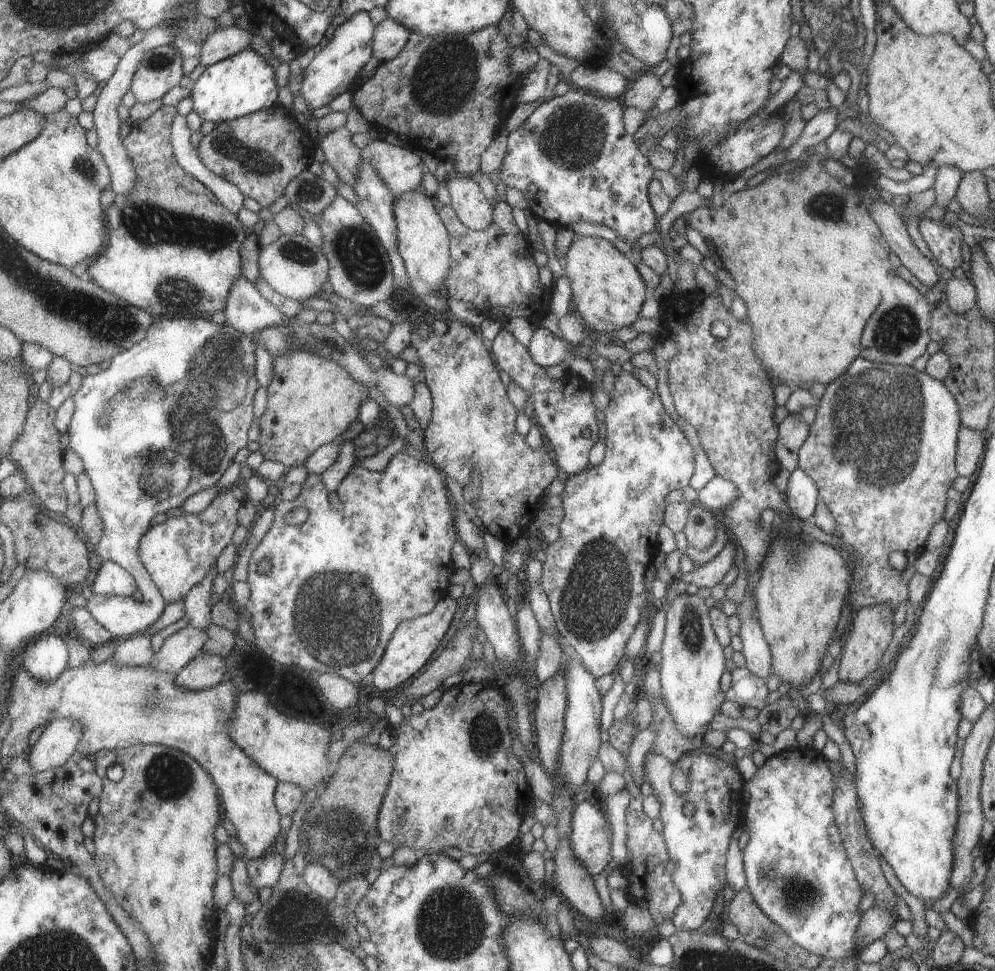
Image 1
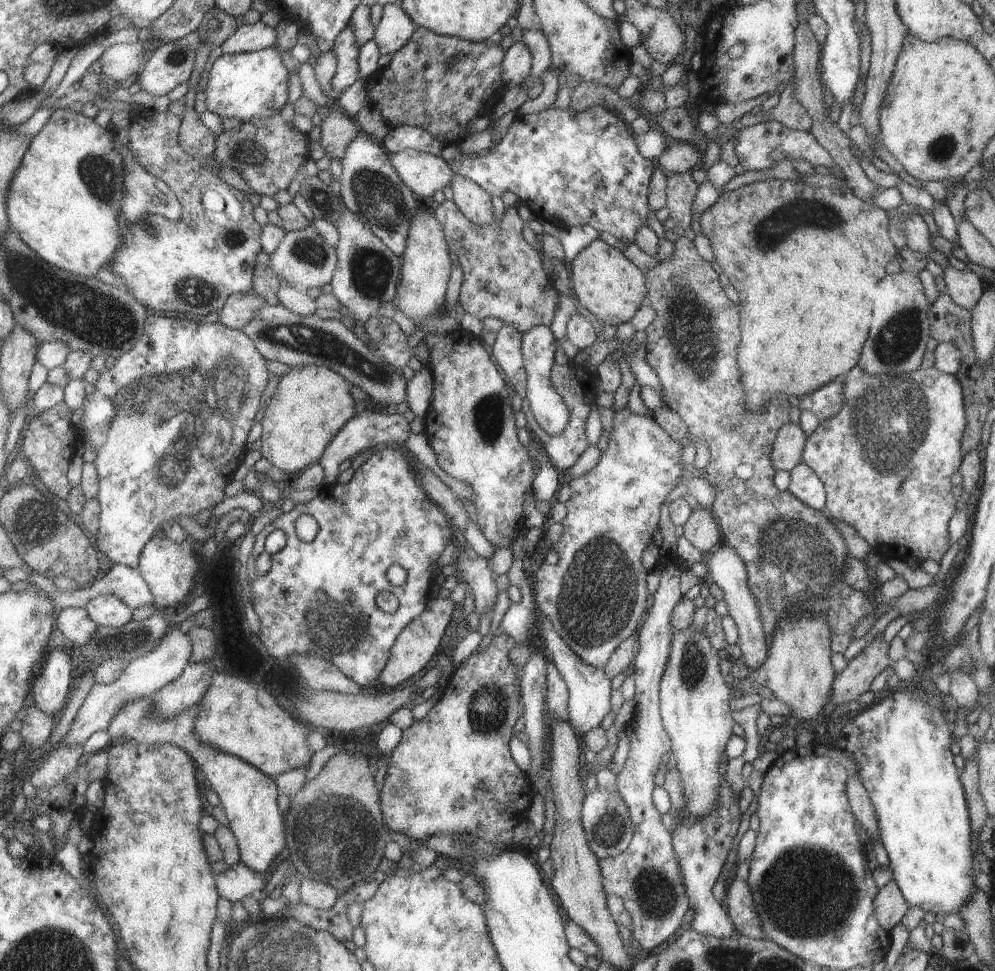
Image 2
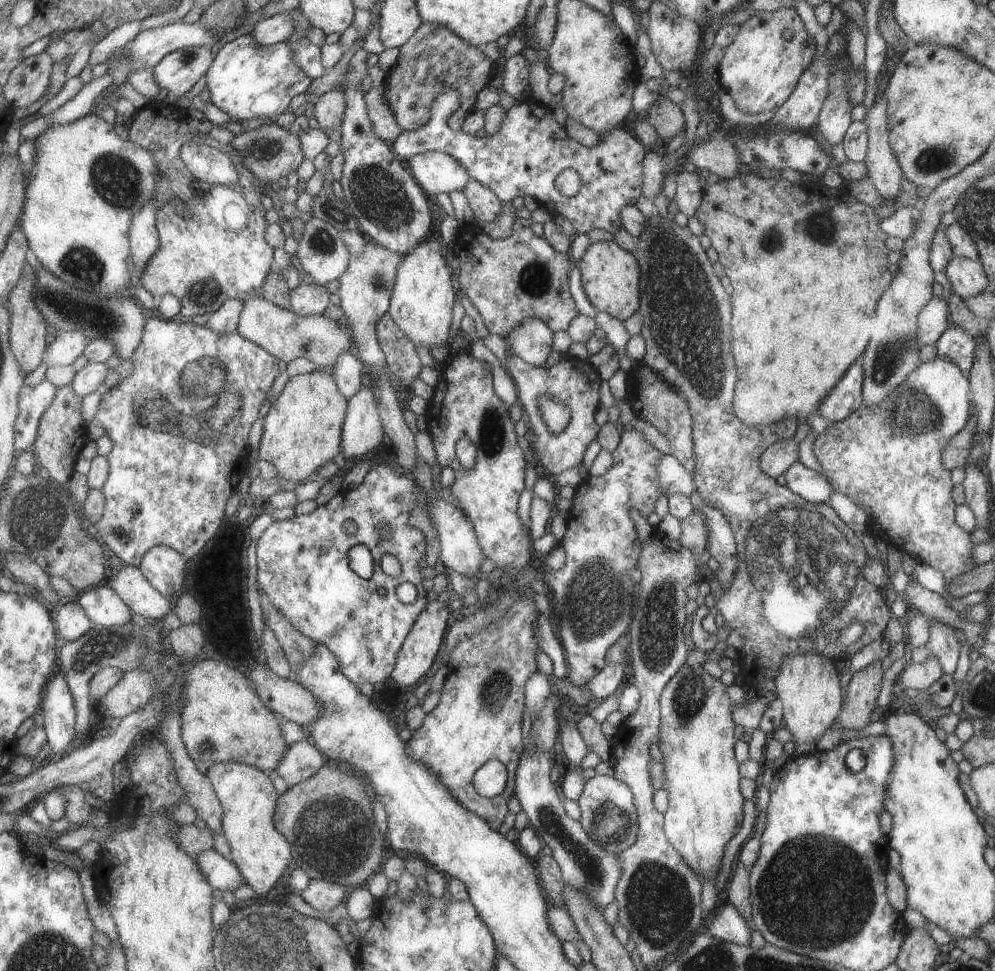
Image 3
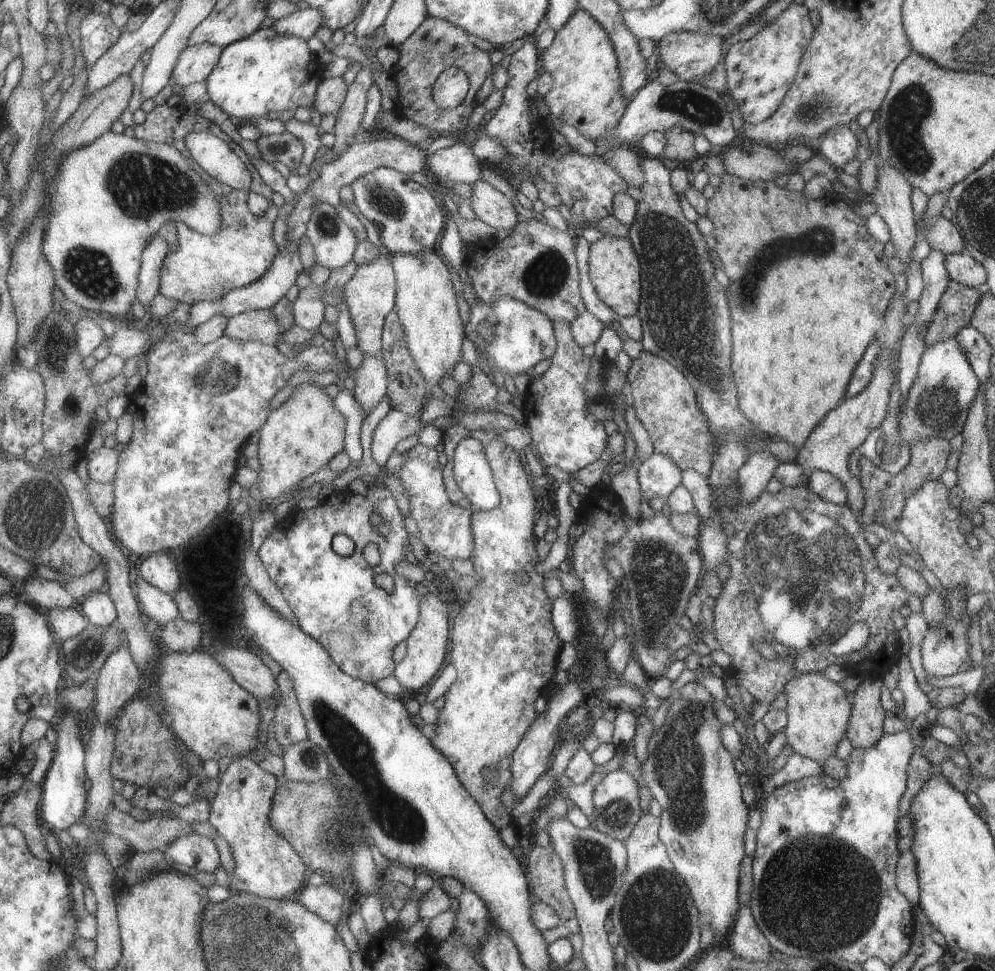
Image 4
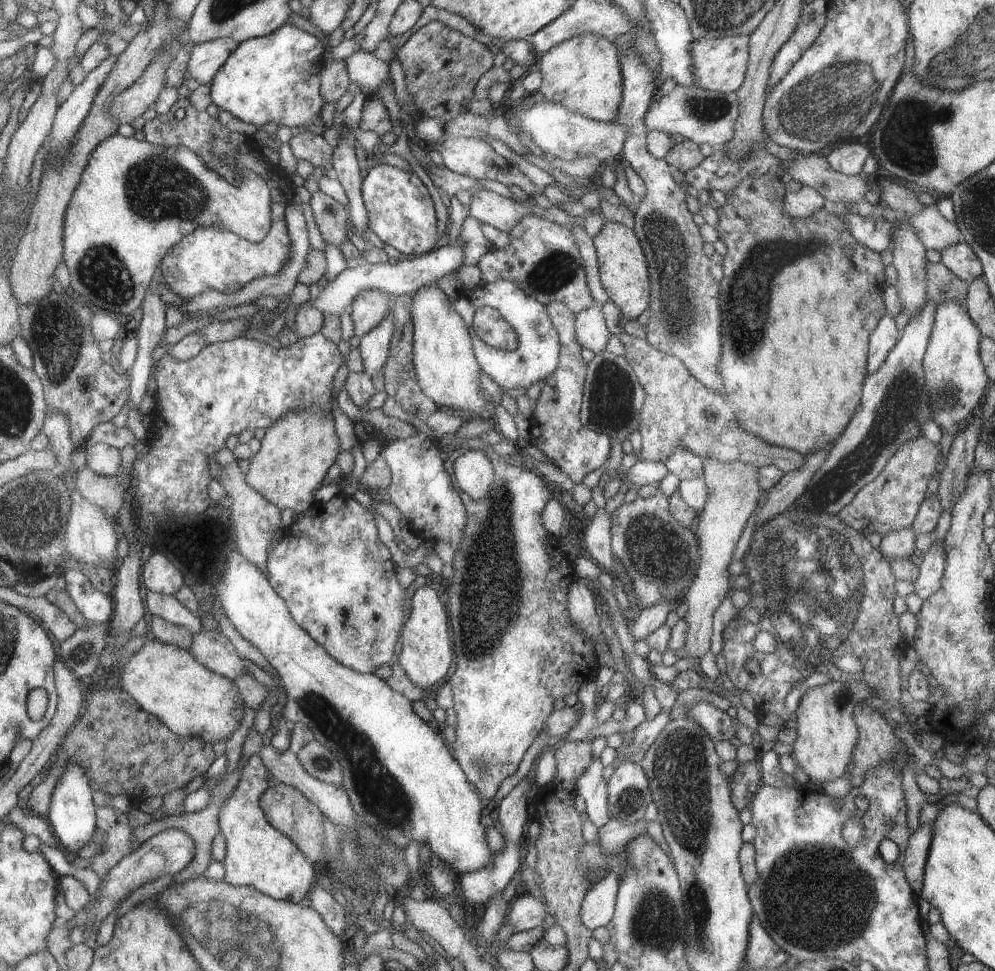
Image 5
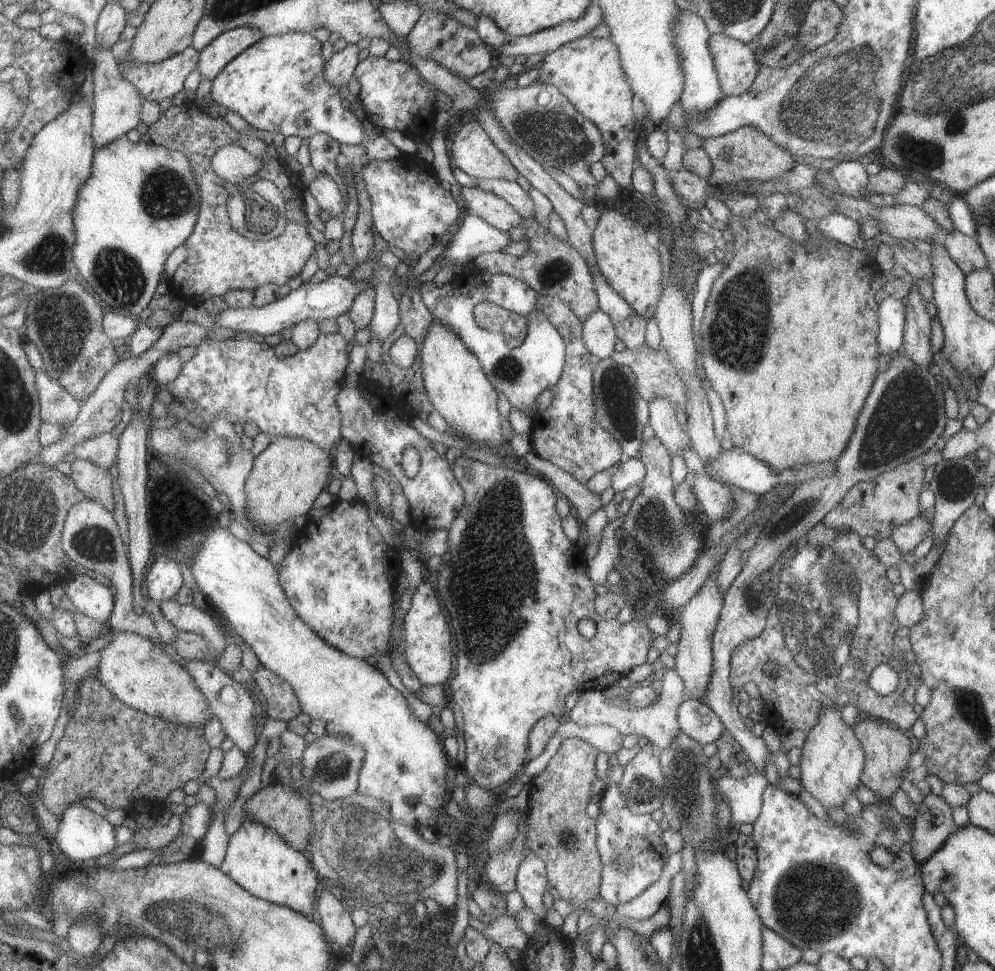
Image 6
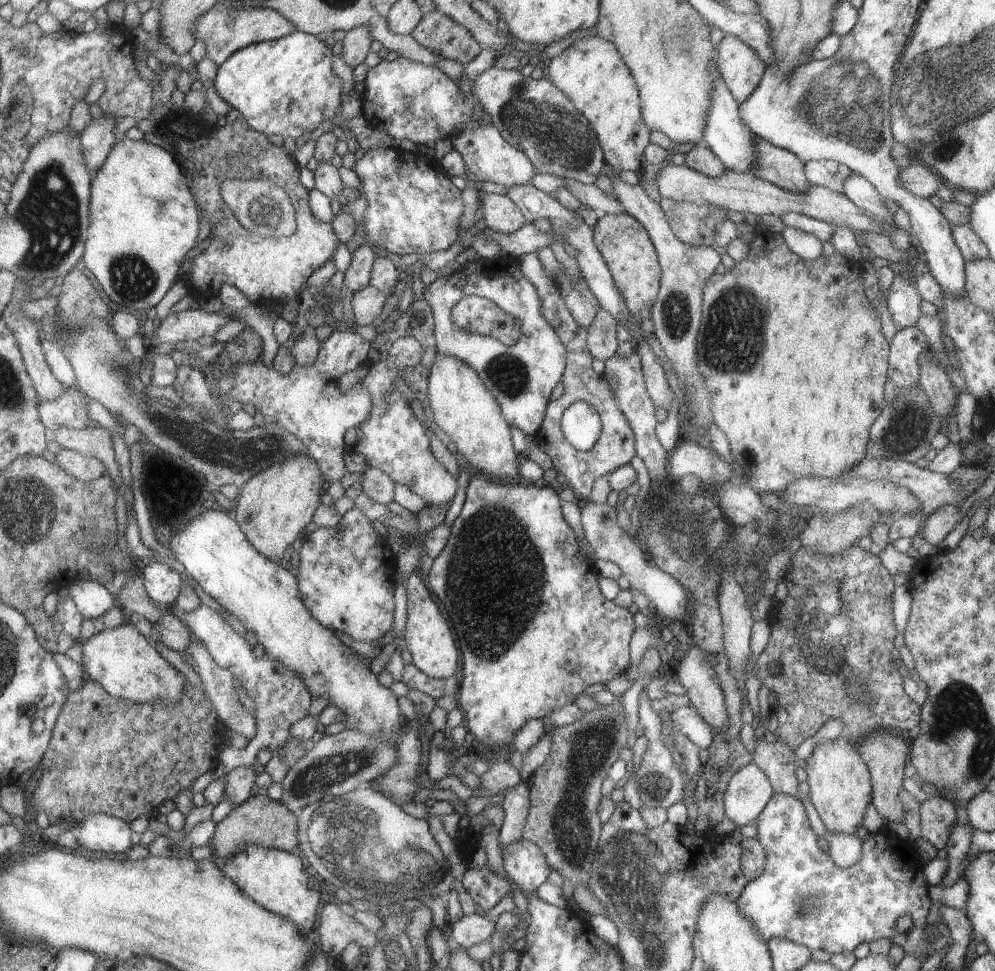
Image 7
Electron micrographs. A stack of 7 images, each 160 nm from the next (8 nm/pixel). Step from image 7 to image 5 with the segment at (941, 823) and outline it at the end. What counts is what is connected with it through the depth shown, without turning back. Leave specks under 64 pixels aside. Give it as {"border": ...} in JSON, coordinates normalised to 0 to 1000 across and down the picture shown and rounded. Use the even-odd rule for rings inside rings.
{"border":[[[935,849],[924,852],[915,860],[907,877],[907,895],[917,920],[924,925],[931,877],[936,865]]]}

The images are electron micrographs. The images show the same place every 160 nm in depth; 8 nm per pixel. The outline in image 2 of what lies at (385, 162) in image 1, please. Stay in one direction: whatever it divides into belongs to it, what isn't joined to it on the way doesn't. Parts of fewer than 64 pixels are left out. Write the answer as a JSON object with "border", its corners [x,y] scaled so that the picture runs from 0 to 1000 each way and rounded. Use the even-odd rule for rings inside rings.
{"border":[[[406,153],[389,158],[389,163],[401,185],[419,204],[429,204],[452,189],[454,175],[441,160]]]}

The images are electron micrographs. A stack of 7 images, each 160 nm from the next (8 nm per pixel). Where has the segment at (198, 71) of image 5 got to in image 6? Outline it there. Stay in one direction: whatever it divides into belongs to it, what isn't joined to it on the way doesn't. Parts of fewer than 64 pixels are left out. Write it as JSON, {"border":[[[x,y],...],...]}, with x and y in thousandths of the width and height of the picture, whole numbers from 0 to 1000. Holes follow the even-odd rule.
{"border":[[[238,28],[219,35],[199,54],[197,71],[202,80],[213,83],[226,66],[262,38],[259,31],[250,28]]]}

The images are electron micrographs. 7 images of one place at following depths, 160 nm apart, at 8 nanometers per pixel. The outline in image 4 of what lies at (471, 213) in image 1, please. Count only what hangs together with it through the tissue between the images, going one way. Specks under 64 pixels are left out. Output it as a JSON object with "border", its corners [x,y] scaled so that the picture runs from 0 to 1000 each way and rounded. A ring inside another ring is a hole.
{"border":[[[485,184],[478,185],[472,192],[472,212],[478,225],[493,235],[515,237],[520,231],[520,220],[514,207]]]}

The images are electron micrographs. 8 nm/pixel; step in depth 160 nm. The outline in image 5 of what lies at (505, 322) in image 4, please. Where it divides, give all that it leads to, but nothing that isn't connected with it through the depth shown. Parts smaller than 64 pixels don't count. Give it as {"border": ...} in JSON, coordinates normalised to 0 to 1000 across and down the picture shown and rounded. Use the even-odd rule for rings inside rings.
{"border":[[[502,287],[486,294],[481,291],[474,299],[462,299],[459,304],[459,309],[453,313],[468,334],[474,352],[474,361],[481,374],[482,381],[489,385],[504,401],[530,401],[534,395],[546,391],[548,387],[558,381],[563,359],[560,341],[553,331],[549,317],[537,307],[530,305],[517,290]],[[483,315],[492,315],[499,319],[516,339],[520,356],[515,361],[493,358],[483,352],[478,345],[474,327],[476,321]]]}

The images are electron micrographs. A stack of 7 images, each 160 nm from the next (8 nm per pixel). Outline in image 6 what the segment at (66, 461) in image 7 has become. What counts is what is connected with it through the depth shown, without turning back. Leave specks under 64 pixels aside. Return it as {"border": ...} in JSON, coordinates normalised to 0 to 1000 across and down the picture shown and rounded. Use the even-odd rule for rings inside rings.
{"border":[[[77,472],[71,476],[70,484],[73,498],[89,514],[99,518],[110,529],[114,529],[116,518],[110,485],[102,483],[93,476]]]}

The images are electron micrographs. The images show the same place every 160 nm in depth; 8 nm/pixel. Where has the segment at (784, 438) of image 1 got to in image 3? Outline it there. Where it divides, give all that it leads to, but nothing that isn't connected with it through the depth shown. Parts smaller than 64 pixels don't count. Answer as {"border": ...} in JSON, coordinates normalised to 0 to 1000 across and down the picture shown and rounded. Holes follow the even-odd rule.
{"border":[[[797,448],[783,452],[772,459],[764,470],[764,483],[774,491],[781,491],[802,474],[802,455]]]}

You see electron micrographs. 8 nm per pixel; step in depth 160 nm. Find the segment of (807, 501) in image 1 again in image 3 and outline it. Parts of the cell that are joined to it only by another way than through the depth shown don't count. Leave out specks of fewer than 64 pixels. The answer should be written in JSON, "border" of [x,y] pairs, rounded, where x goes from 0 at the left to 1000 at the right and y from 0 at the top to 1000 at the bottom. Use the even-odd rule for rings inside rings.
{"border":[[[802,474],[788,486],[790,502],[814,518],[833,517],[835,503],[830,492]]]}

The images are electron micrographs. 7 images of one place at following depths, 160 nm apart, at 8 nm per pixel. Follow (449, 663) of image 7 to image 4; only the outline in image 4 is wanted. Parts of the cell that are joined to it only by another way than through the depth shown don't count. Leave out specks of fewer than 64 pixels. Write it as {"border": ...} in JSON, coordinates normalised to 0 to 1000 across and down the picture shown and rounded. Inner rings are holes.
{"border":[[[433,611],[423,613],[421,617],[421,632],[418,644],[409,654],[408,674],[401,683],[397,685],[393,695],[405,706],[410,714],[425,709],[441,690],[441,686],[447,680],[449,669],[449,656],[451,652],[451,639],[449,639],[449,624],[445,615],[435,614]]]}

